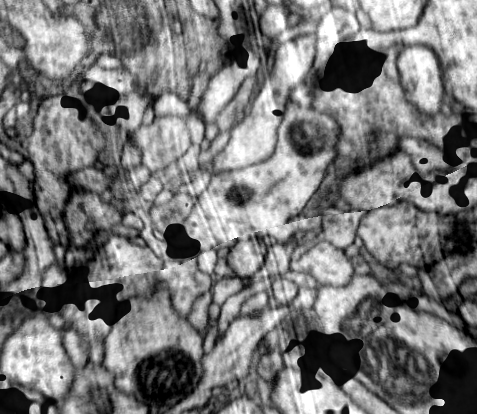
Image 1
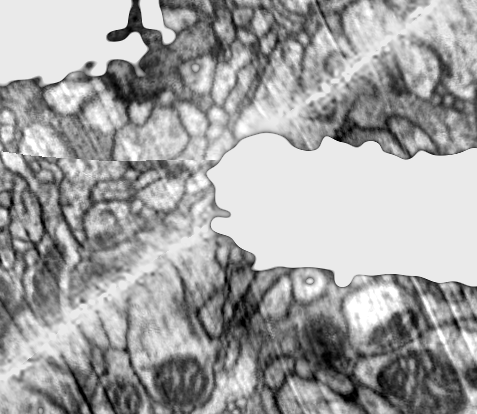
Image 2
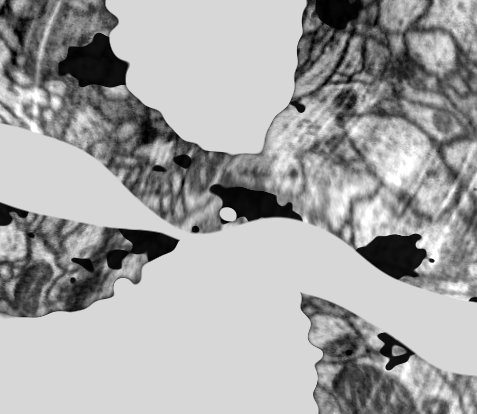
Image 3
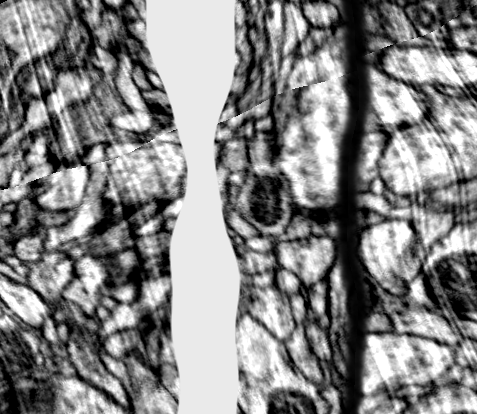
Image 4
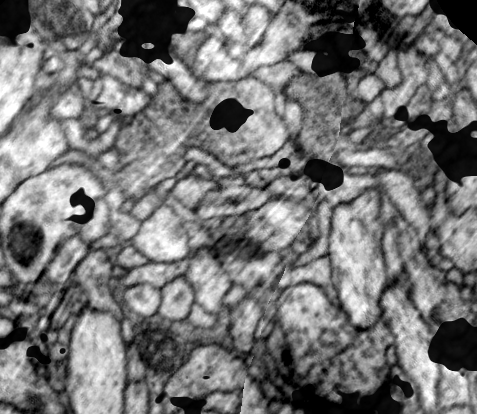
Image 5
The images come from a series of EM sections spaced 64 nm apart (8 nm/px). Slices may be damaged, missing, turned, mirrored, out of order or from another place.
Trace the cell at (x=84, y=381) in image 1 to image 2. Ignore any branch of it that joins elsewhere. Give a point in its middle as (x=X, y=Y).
(x=125, y=405)

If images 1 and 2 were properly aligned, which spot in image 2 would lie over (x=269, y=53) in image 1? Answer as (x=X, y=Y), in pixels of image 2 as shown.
(x=263, y=51)

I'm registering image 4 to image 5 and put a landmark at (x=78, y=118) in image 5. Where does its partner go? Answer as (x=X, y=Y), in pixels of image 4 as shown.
(x=105, y=328)

